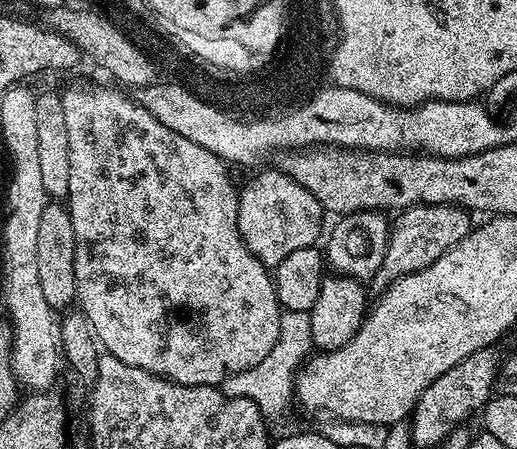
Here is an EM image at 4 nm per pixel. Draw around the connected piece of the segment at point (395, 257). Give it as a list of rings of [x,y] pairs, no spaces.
[[[419,204],[403,209],[397,216],[400,217],[393,219],[390,224],[386,258],[382,258],[382,266],[370,281],[371,287],[376,287],[376,290],[389,288],[395,280],[406,274],[414,274],[430,266],[430,262],[442,258],[446,250],[466,238],[474,227],[473,217],[455,204]]]

